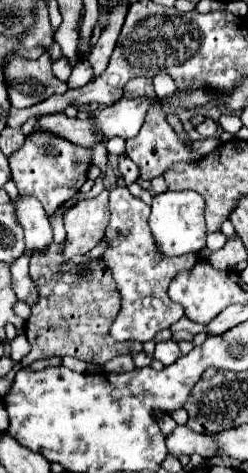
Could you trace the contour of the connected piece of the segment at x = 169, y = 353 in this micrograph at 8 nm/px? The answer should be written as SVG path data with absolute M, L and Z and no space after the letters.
M168 340L168 342L158 342L158 344L156 344L154 358L156 358L156 360L160 360L164 366L174 364L174 362L180 358L180 348L178 348L178 342L174 342L174 340Z

